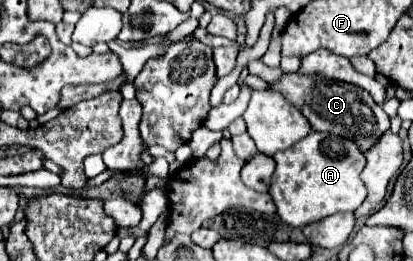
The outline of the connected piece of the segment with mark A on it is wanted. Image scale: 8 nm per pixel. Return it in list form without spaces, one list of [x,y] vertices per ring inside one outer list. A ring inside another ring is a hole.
[[[312,131],[292,145],[292,149],[276,153],[274,161],[276,171],[268,193],[276,205],[278,217],[292,227],[304,227],[334,213],[356,211],[366,199],[366,187],[360,179],[366,157],[356,143],[342,139],[340,135]]]

